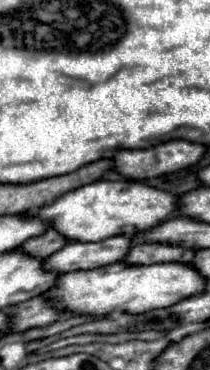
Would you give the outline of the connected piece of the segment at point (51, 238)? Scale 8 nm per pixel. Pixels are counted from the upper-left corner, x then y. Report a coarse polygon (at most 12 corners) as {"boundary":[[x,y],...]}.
{"boundary":[[54,228],[26,240],[18,250],[46,258],[68,240]]}

